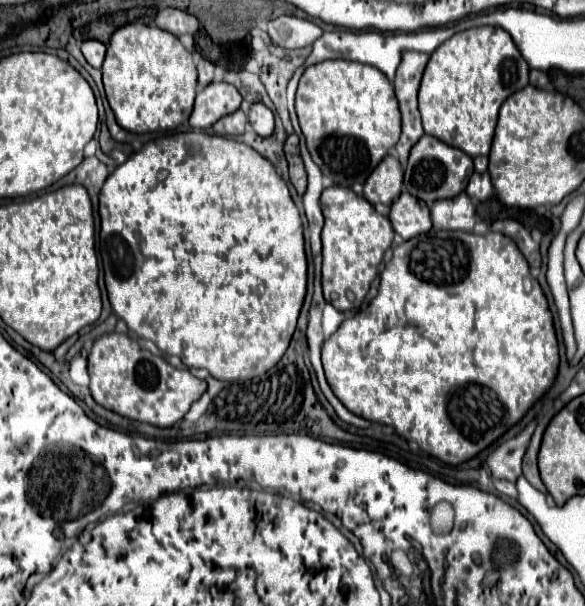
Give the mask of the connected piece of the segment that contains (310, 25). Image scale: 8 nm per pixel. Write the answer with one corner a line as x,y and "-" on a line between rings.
278,16
276,20
268,22
266,30
274,44
288,50
310,46
316,38
322,36
322,30
314,22
296,16

